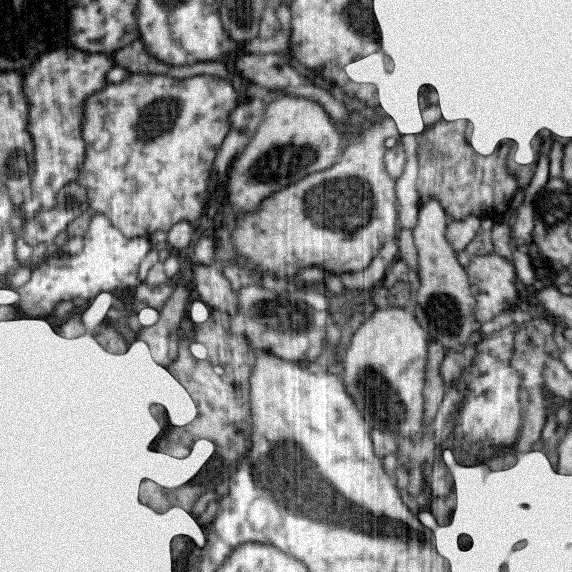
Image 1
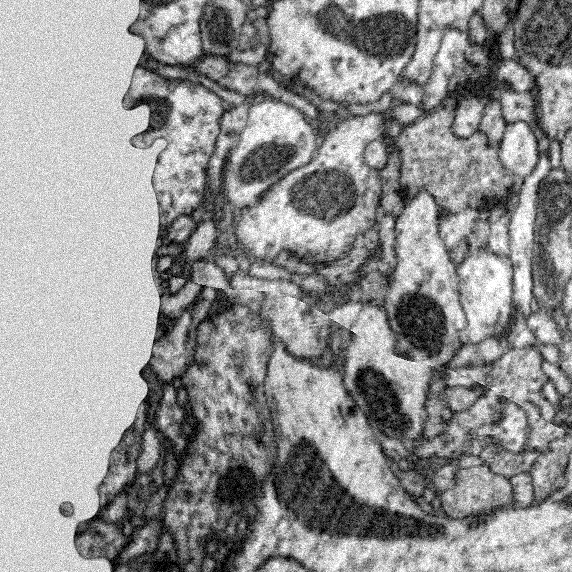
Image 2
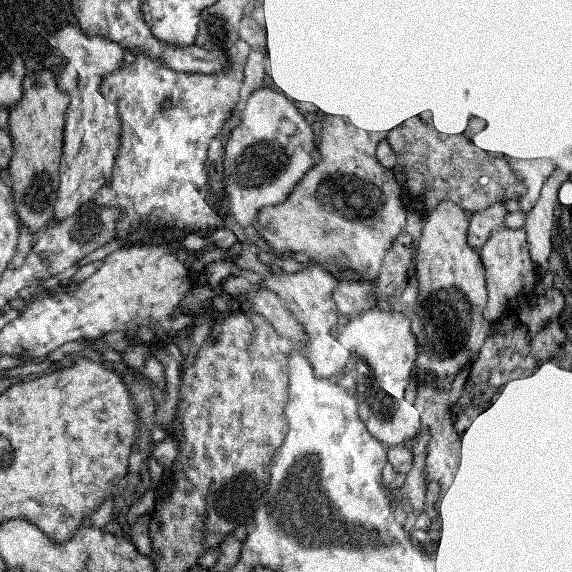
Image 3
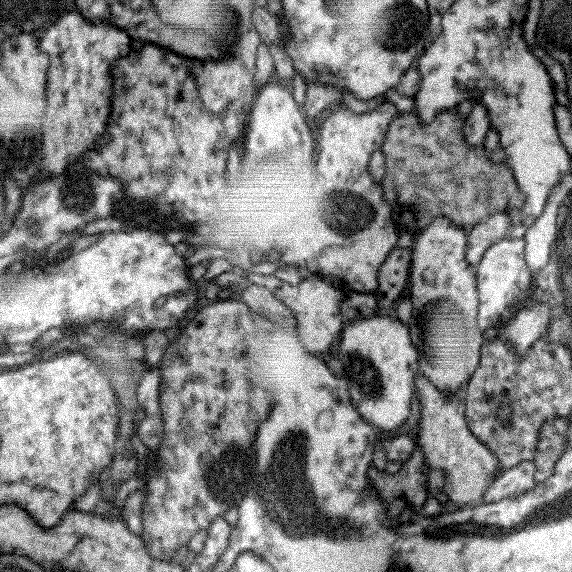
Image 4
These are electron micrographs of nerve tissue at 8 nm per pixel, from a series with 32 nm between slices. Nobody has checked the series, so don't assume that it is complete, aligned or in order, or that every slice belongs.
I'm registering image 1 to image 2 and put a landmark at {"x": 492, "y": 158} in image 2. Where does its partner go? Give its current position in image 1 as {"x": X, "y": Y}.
{"x": 495, "y": 169}

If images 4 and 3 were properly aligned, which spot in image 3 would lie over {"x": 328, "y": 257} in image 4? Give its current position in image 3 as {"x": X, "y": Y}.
{"x": 331, "y": 242}

